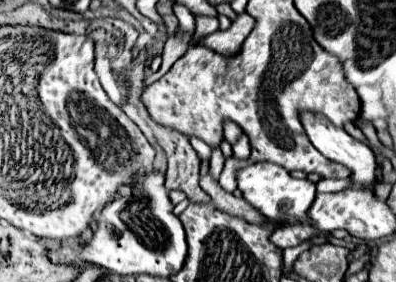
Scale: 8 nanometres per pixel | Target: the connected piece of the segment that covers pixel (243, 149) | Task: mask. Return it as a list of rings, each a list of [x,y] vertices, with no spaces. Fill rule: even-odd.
[[[241,135],[239,141],[233,145],[233,155],[239,159],[247,159],[247,155],[251,153],[251,145],[249,145],[249,137]]]

